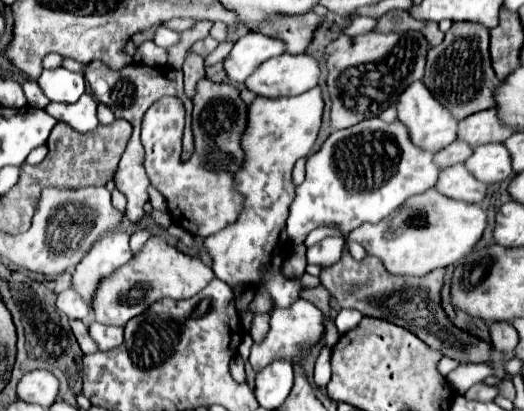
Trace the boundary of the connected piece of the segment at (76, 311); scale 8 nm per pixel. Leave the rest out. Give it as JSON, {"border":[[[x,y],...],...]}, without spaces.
{"border":[[[72,289],[58,293],[56,305],[70,319],[80,319],[80,321],[90,319],[90,307],[84,305],[84,299],[80,299],[80,295],[76,295],[76,291],[72,291]]]}

